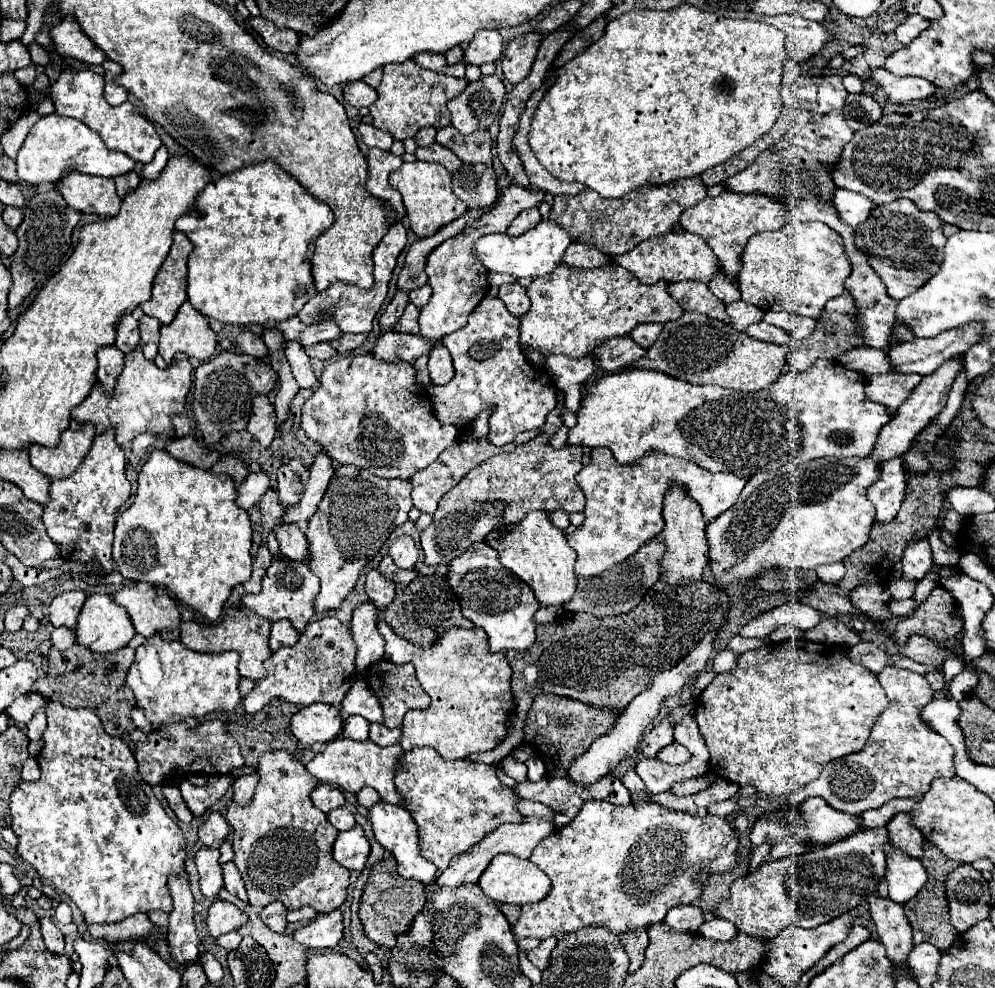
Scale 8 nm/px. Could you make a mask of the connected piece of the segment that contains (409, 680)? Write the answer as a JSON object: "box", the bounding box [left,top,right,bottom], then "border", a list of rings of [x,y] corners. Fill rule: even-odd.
{"box":[365,660,429,728],"border":[[[379,660],[377,664],[373,664],[367,670],[365,680],[367,680],[369,688],[377,694],[377,698],[381,702],[383,718],[385,718],[387,728],[399,728],[407,710],[425,710],[425,708],[429,708],[429,694],[421,688],[419,680],[415,678],[413,664],[393,664],[389,660]]]}

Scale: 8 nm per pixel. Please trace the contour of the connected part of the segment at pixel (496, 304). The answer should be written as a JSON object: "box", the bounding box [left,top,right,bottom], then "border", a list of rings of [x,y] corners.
{"box":[431,298,555,446],"border":[[[483,298],[469,314],[465,328],[441,338],[441,344],[453,358],[455,378],[439,388],[431,388],[433,410],[443,424],[469,424],[477,414],[491,404],[497,406],[489,418],[489,440],[495,446],[505,446],[515,440],[519,432],[541,428],[545,416],[555,408],[555,386],[546,371],[530,364],[519,346],[519,320],[505,308],[499,298]]]}

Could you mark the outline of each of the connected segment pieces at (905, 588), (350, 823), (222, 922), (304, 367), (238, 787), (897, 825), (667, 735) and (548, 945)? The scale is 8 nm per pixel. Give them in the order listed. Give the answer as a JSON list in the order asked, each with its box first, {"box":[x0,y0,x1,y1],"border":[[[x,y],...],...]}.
[{"box":[889,578,917,600],"border":[[[897,578],[897,580],[889,582],[889,590],[893,592],[895,600],[903,600],[903,598],[907,600],[907,598],[911,598],[913,592],[915,592],[915,586],[917,586],[917,582],[909,582],[905,578]]]},{"box":[327,808,355,830],"border":[[[347,808],[331,810],[331,812],[327,814],[327,818],[329,818],[329,822],[331,822],[337,830],[349,830],[349,828],[355,826],[355,818],[353,818],[353,814],[351,814]]]},{"box":[205,900,247,938],"border":[[[215,900],[207,910],[205,922],[207,922],[209,934],[213,938],[219,938],[223,934],[229,934],[231,930],[241,928],[247,922],[247,916],[235,904],[225,900]]]},{"box":[285,342,319,390],"border":[[[287,342],[287,348],[285,348],[285,356],[291,364],[291,370],[293,370],[293,376],[297,380],[297,384],[301,388],[311,388],[315,390],[319,386],[313,370],[311,370],[311,364],[309,364],[309,356],[303,352],[303,346],[299,342]]]},{"box":[231,774,259,806],"border":[[[257,774],[235,778],[233,784],[231,784],[231,788],[233,788],[233,802],[239,804],[239,806],[247,806],[253,800],[257,782],[259,782],[259,776]]]},{"box":[887,814,923,858],"border":[[[909,814],[895,816],[887,824],[887,832],[889,832],[889,842],[893,848],[899,848],[913,858],[923,856],[923,836],[921,832],[917,832],[913,822],[909,820]]]},{"box":[639,718,673,758],"border":[[[669,718],[661,720],[657,726],[653,726],[649,732],[643,734],[643,740],[639,744],[639,750],[647,756],[653,758],[661,748],[665,748],[669,742],[673,742],[673,724]]]},{"box":[527,938,555,970],"border":[[[547,938],[547,940],[543,940],[537,948],[533,948],[533,950],[529,950],[527,952],[527,958],[539,968],[539,970],[545,970],[547,966],[549,966],[549,956],[551,956],[551,950],[555,948],[555,938]]]}]

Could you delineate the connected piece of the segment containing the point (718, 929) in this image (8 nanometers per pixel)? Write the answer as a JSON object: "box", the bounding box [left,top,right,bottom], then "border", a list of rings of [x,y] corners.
{"box":[699,918,737,941],"border":[[[713,918],[711,922],[703,922],[703,924],[701,924],[699,934],[706,938],[713,938],[719,941],[729,941],[737,935],[737,928],[735,928],[729,920]]]}

